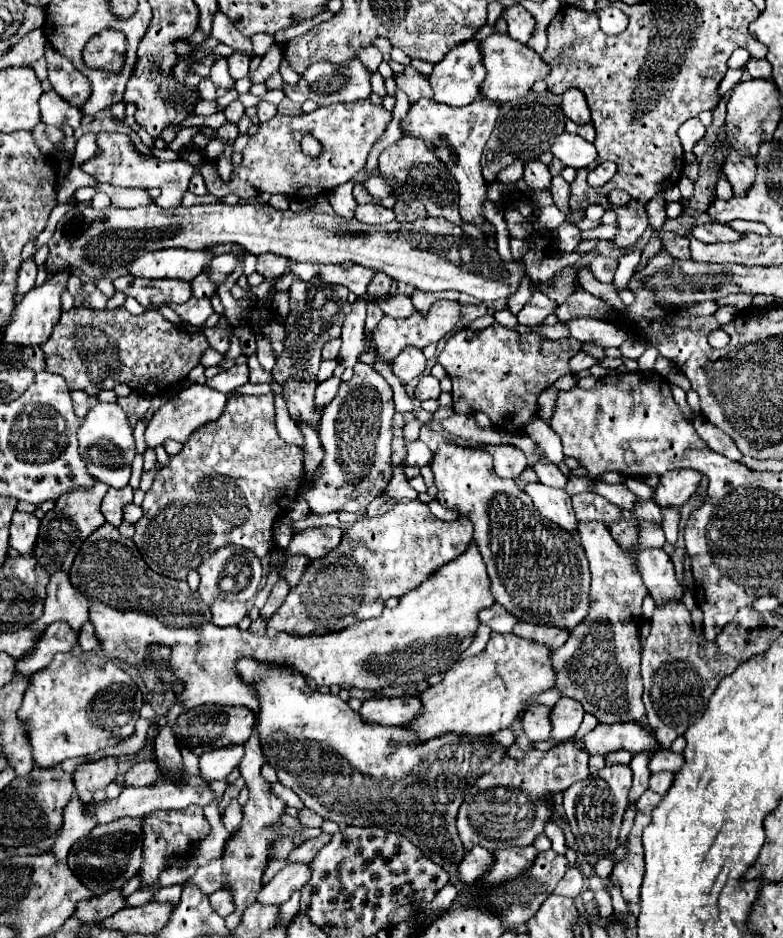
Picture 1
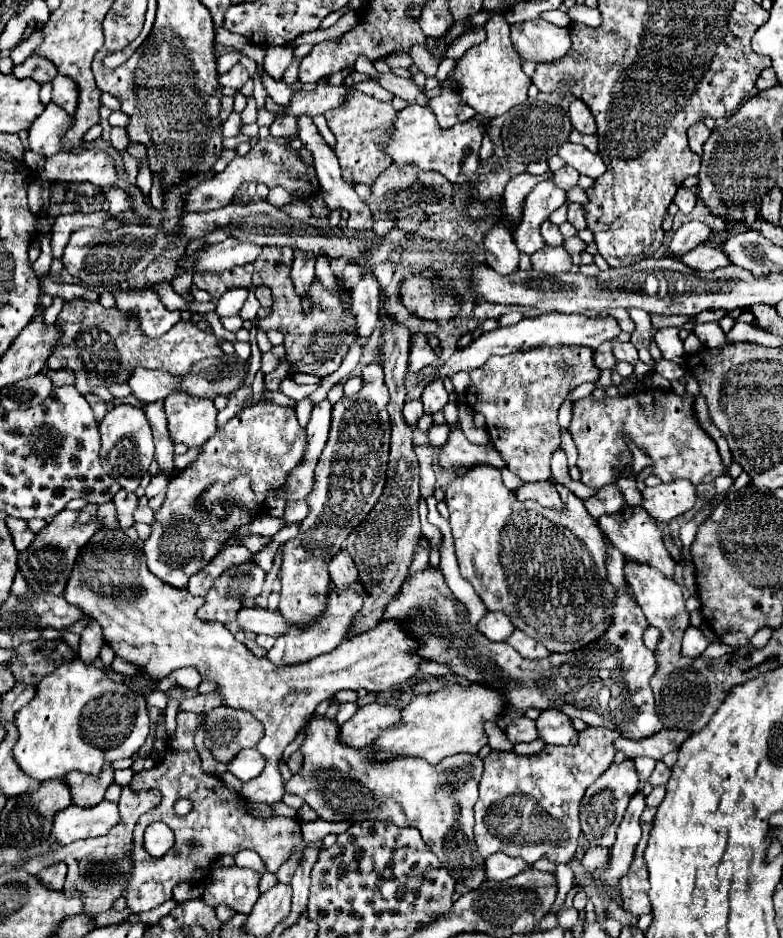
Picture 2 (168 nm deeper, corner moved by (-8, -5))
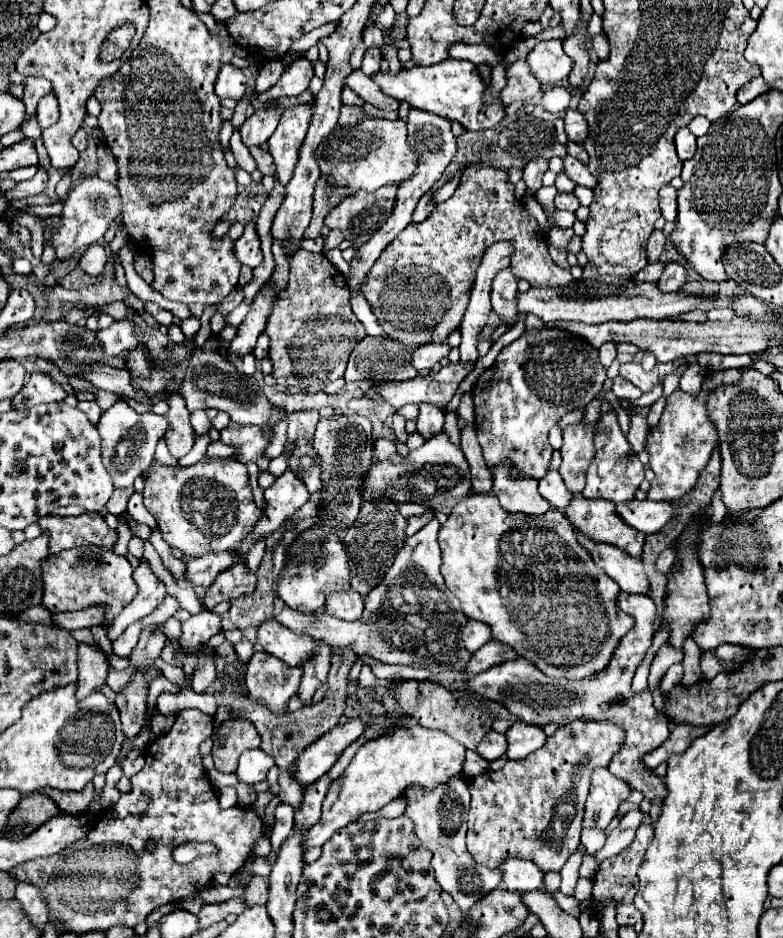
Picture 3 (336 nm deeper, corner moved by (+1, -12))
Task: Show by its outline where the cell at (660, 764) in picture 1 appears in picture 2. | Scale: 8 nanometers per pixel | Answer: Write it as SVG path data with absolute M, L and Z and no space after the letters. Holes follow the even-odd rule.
M658 762L658 766L654 768L652 776L648 778L648 784L652 784L652 788L664 786L668 782L668 778L670 778L670 768L666 768L662 762Z

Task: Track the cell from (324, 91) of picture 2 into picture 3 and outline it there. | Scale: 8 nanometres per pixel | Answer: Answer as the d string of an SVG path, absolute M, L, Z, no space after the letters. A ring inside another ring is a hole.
M259 109L247 121L239 127L243 143L249 145L261 145L265 143L273 131L277 129L277 123L283 115L283 109Z

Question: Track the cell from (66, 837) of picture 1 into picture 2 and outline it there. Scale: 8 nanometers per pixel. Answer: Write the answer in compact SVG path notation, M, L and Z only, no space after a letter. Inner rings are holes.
M60 862L60 864L54 864L50 868L44 868L42 872L36 874L36 878L40 878L40 884L46 888L46 890L62 890L64 886L64 880L66 880L66 864Z

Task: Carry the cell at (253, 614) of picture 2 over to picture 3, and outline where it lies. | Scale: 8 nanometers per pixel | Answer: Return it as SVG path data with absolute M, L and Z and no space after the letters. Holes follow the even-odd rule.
M271 617L259 623L257 643L265 653L279 657L287 665L301 665L317 649L311 637L297 635Z

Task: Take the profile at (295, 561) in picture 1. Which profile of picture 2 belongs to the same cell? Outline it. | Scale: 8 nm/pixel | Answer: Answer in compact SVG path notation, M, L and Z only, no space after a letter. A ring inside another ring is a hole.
M364 370L362 378L364 378L364 386L356 398L344 396L342 400L338 400L332 406L330 436L328 436L326 448L324 448L318 468L316 468L316 486L310 492L310 496L306 498L310 512L300 522L300 530L298 530L296 538L288 540L282 550L280 612L286 618L286 622L294 624L294 626L306 626L308 622L312 622L312 620L320 618L320 614L324 614L324 602L328 598L328 586L330 586L328 562L340 550L344 550L348 534L372 510L372 506L380 498L382 488L386 484L386 464L388 464L388 450L390 450L390 418L386 412L386 404L390 400L390 394L388 394L388 388L384 384L380 370Z

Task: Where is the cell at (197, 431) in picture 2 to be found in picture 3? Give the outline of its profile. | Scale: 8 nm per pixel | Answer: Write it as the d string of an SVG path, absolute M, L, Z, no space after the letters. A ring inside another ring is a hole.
M173 393L169 399L169 411L165 413L165 419L169 423L167 427L167 433L165 433L165 441L167 441L167 447L169 447L169 453L177 459L181 459L183 455L187 455L195 443L195 429L191 427L191 421L189 421L189 413L187 413L187 407L185 407L185 401L183 397L179 397L177 393Z

